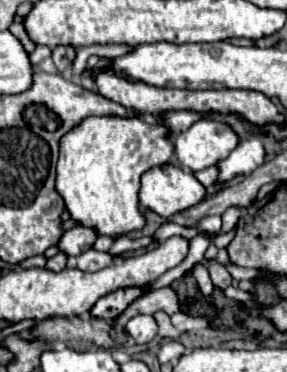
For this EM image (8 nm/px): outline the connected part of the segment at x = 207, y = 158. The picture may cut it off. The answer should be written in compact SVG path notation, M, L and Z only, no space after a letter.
M198 120L174 138L174 154L180 166L192 172L224 160L238 144L236 132L218 120Z

